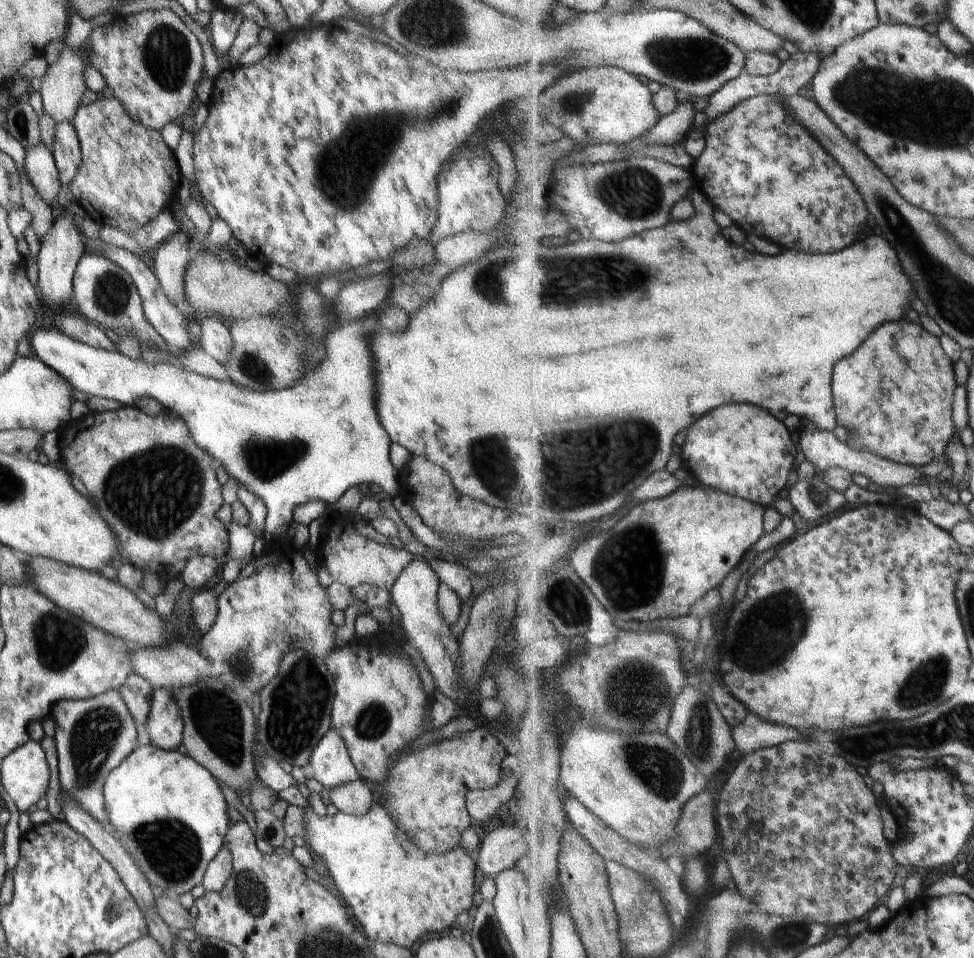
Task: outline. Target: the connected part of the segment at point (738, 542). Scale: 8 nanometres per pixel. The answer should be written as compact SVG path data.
M682 486L663 499L638 504L630 514L600 538L588 540L584 546L568 553L568 563L575 566L596 598L616 619L650 623L662 619L677 619L692 614L694 604L708 592L720 588L726 577L745 559L746 553L767 533L767 507L754 501L718 490Z

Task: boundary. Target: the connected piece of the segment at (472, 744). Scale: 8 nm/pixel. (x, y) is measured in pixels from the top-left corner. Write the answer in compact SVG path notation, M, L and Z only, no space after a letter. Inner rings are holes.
M486 728L454 734L439 744L426 745L426 748L414 751L391 765L389 780L381 785L386 794L380 804L388 809L399 827L406 828L413 843L425 853L448 852L460 845L460 835L472 824L473 818L466 810L466 793L474 789L493 789L500 782L503 760L511 750L512 744L508 746L506 738L500 746L498 738L494 738Z

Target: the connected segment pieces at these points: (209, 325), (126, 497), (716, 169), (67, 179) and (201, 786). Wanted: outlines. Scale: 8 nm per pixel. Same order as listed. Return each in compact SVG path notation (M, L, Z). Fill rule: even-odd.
M214 315L199 316L196 321L202 328L202 337L198 345L216 362L226 365L234 346L229 329Z
M137 406L90 412L78 422L71 420L60 432L59 449L59 460L62 460L64 468L82 480L98 512L117 536L123 561L128 561L143 572L160 574L162 582L168 583L180 578L188 559L204 555L216 559L227 553L228 531L216 517L216 512L224 504L223 486L216 478L218 462L191 439L180 417L176 418L176 422L170 422L166 412L152 417ZM154 478L162 478L162 488L154 482Z
M760 95L733 108L728 114L721 116L720 119L710 122L706 126L707 130L707 149L704 154L695 161L695 166L692 171L698 176L698 186L700 190L704 191L711 200L711 203L728 214L734 222L738 222L748 236L756 234L762 238L768 238L780 246L786 248L794 248L794 250L802 250L802 252L836 252L836 250L844 250L848 246L852 246L858 238L858 234L862 232L862 228L866 226L868 216L870 216L870 209L858 190L857 184L850 180L849 174L844 167L837 164L837 160L825 149L823 144L813 137L813 134L802 124L797 121L795 116L787 109L785 100L778 95Z
M71 122L55 126L52 156L54 157L61 184L68 186L78 174L81 165L81 146L76 129Z
M152 743L138 745L107 776L103 795L109 827L156 892L180 896L203 884L207 866L225 845L224 839L232 821L218 780L206 768L178 750L165 751Z

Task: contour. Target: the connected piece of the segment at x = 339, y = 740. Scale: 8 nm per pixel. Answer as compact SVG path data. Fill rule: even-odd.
M332 727L316 745L309 764L307 775L326 790L360 778L344 739Z

